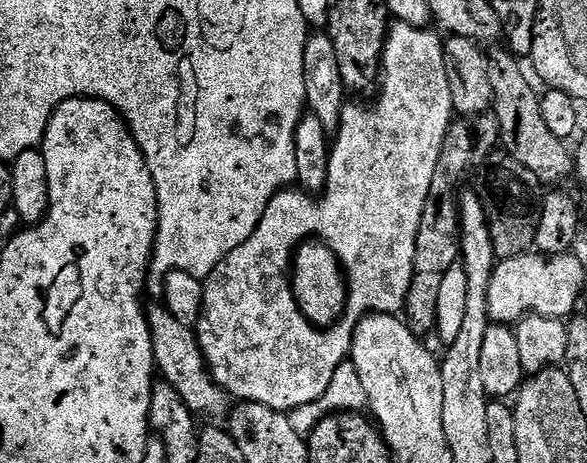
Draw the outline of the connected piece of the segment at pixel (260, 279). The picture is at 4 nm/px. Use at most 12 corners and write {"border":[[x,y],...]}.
{"border":[[391,24],[317,201],[204,278],[231,398],[289,414],[401,314],[452,128],[443,38]]}

